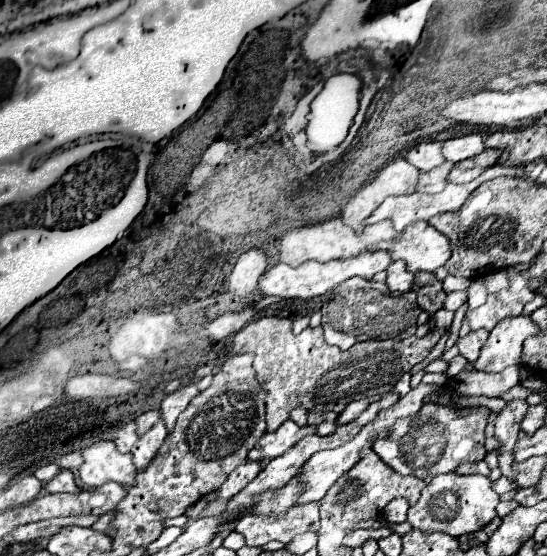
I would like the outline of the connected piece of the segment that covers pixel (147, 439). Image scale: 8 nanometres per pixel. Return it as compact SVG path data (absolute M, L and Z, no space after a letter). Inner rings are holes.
M158 419L154 423L154 427L136 441L136 445L132 447L132 455L134 455L134 465L136 465L138 471L146 469L146 465L154 459L156 451L160 449L160 445L166 439L166 435L168 435L168 431L164 427L164 421Z

